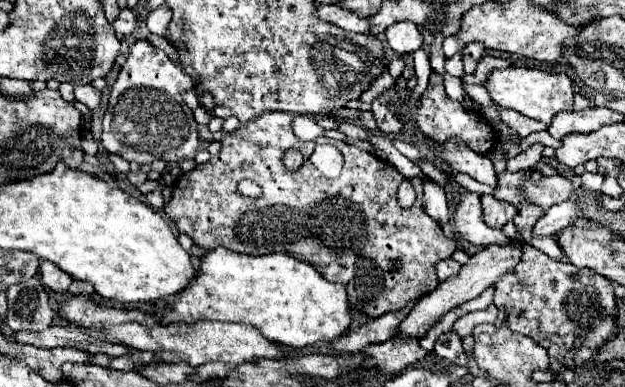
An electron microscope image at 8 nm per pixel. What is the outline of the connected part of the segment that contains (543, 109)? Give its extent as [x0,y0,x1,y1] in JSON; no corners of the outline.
[486,67,574,125]

